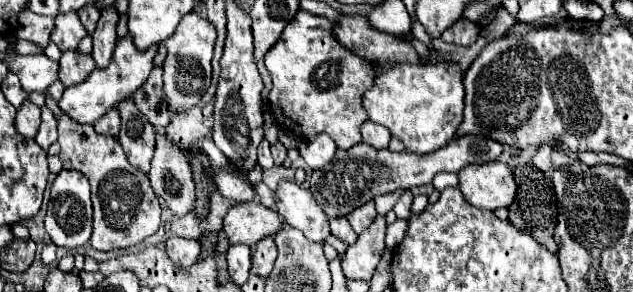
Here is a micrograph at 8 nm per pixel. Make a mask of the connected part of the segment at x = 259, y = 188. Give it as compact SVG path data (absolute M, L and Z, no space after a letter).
M262 181L262 183L258 183L258 185L254 185L254 189L256 189L256 193L258 193L258 197L260 197L260 203L262 205L266 205L266 207L274 207L274 201L276 201L276 193Z

